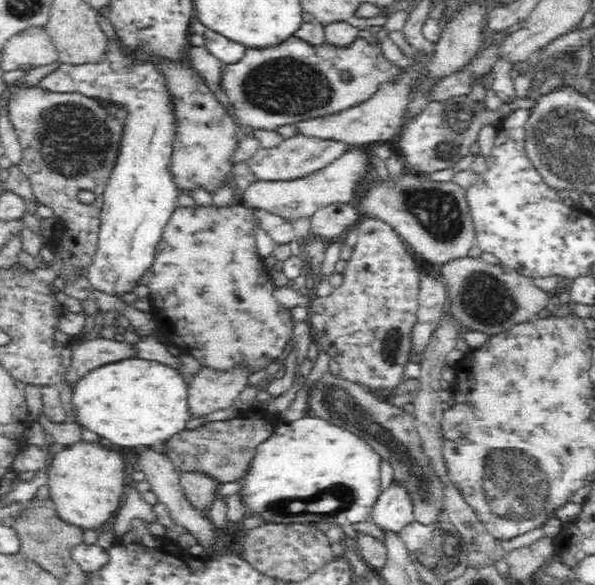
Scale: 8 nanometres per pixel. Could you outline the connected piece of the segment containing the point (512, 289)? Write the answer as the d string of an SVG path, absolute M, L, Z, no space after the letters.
M481 258L456 259L439 267L436 274L448 288L448 309L469 330L496 335L534 319L555 297L542 290L533 278L523 277L505 265L487 264Z

